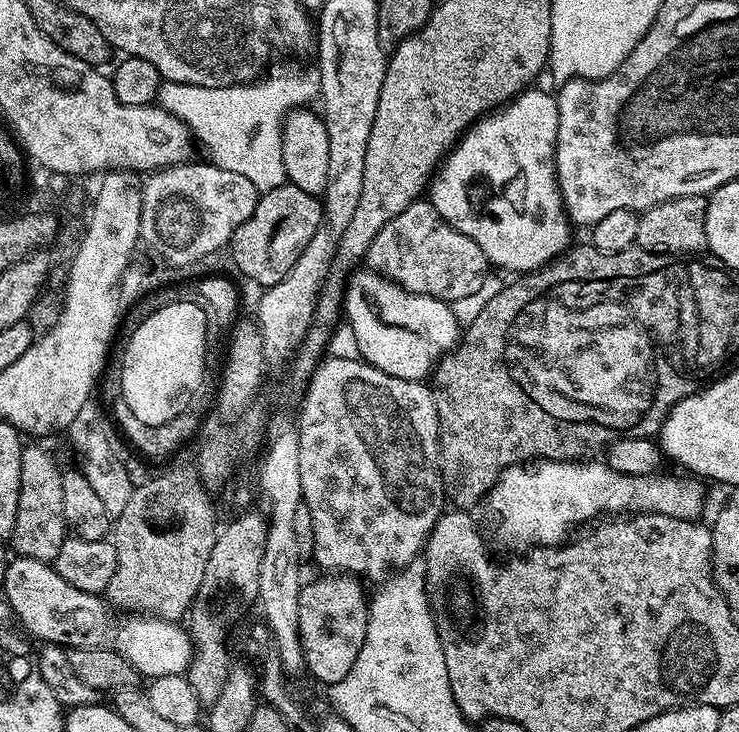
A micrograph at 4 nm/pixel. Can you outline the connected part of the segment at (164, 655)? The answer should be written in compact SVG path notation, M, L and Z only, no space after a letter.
M110 610L102 613L98 642L93 648L113 649L122 653L146 678L164 677L166 674L183 675L187 671L192 656L192 644L189 633L179 623L153 616L126 616L123 617L124 620L116 622L114 615Z

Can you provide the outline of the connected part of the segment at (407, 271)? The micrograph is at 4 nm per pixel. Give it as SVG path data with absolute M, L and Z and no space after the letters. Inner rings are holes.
M428 202L406 206L398 218L390 218L370 242L366 264L373 272L392 280L408 292L453 302L472 296L480 288L480 248L454 230Z

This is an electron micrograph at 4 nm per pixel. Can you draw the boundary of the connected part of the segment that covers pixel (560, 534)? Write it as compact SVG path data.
M540 458L535 462L521 462L504 469L486 497L492 524L496 527L497 542L504 548L524 548L523 550L541 546L560 546L573 535L571 532L579 524L584 524L587 520L602 515L603 512L616 512L612 514L657 512L683 520L696 520L704 508L704 488L700 485L703 483L699 479L683 480L680 476L660 476L661 474L631 476L625 472L615 472L606 462L588 463L592 462Z

